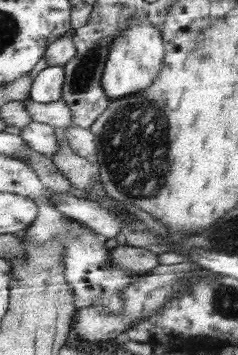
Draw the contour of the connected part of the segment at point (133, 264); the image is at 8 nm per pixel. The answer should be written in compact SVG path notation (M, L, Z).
M117 245L112 249L110 262L116 268L132 270L140 274L146 274L158 264L157 255L146 248L129 245Z

